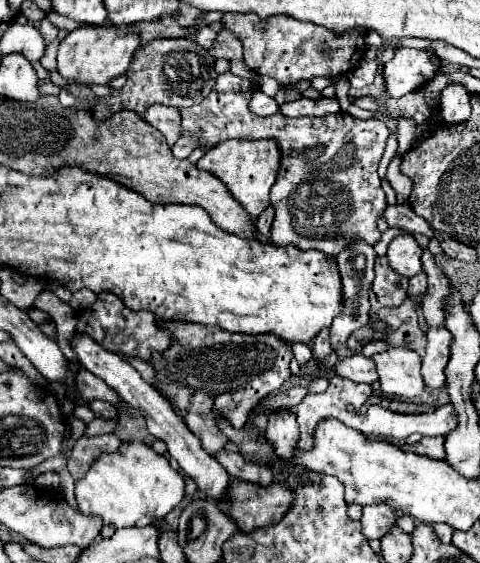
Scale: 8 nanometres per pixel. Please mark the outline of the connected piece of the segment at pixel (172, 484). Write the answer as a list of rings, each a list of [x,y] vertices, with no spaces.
[[[123,441],[113,453],[99,453],[85,477],[75,481],[77,507],[83,513],[103,517],[105,525],[145,527],[155,519],[163,519],[185,497],[183,477],[169,465],[163,455],[157,455],[141,441]]]

